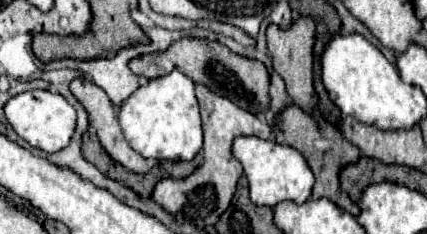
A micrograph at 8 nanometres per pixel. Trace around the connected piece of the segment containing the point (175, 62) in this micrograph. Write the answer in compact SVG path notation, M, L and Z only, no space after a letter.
M183 38L183 40L175 42L163 54L149 54L149 56L131 60L129 68L133 70L133 74L137 74L145 80L155 80L155 78L171 74L175 68L179 68L179 72L183 72L195 84L203 84L203 86L211 88L211 92L215 92L223 98L229 98L231 102L235 102L237 106L241 106L243 110L247 110L251 114L267 112L271 106L271 100L269 100L271 78L269 78L267 68L257 60L249 60L239 54L233 54L229 48L225 48L219 42Z

